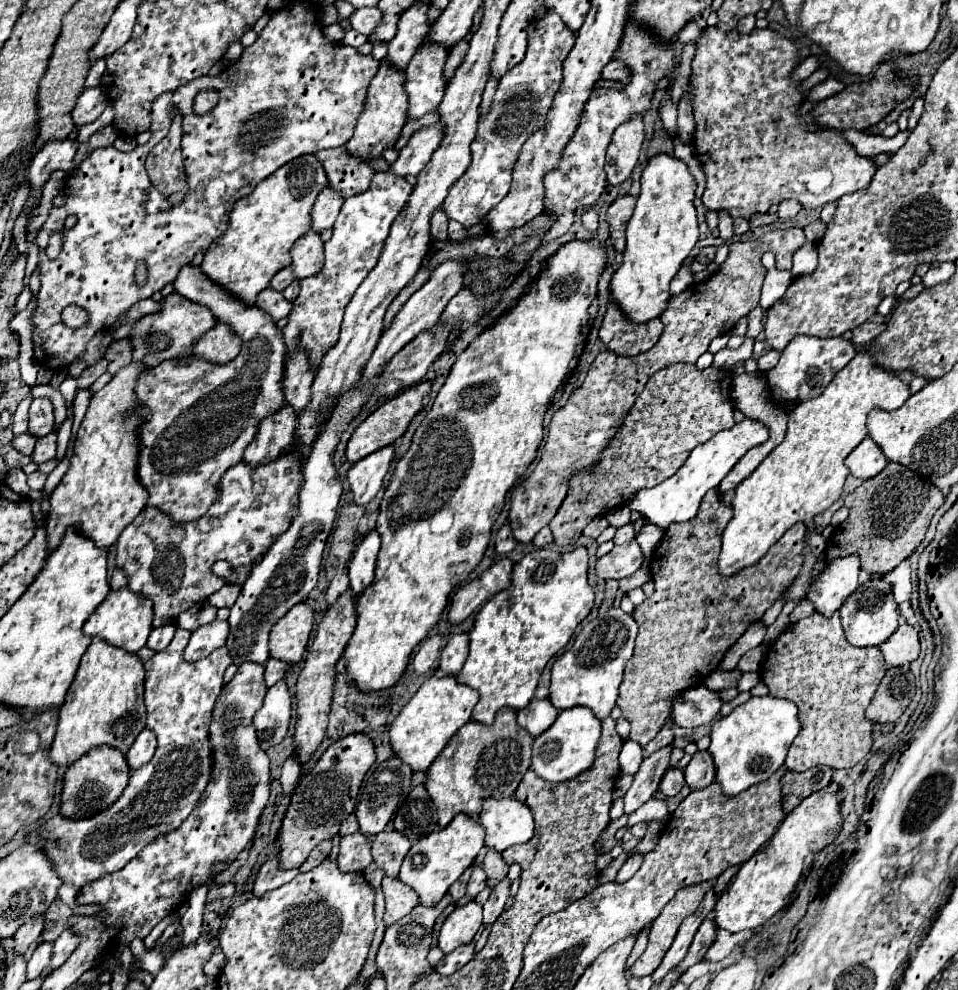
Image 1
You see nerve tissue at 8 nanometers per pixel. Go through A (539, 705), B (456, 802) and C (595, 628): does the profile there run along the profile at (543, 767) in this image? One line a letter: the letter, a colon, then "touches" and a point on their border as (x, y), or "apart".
A: touches (550, 726)
B: touches (530, 752)
C: touches (583, 707)

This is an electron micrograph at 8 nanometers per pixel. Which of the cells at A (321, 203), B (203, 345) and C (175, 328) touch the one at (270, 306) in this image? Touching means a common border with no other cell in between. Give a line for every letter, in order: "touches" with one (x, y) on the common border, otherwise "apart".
A: apart
B: apart
C: apart

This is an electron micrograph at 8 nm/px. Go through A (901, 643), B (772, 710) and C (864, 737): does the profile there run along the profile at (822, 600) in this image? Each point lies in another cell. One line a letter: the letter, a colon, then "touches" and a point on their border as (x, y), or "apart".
A: apart
B: apart
C: touches (824, 614)

